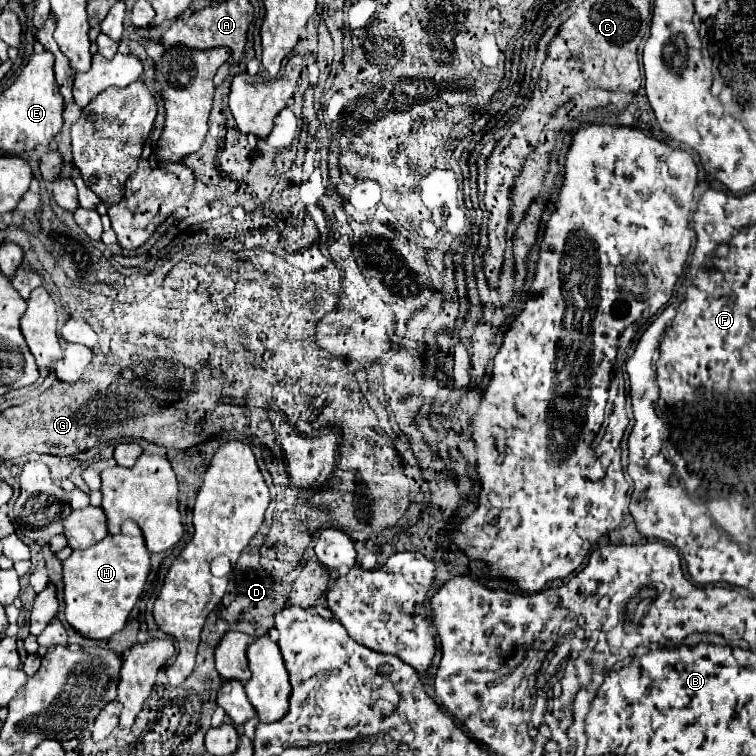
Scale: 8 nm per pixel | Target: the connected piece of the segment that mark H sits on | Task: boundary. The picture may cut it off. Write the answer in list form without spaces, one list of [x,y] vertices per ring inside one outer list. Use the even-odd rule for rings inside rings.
[[[125,522],[125,532],[117,536],[107,536],[101,542],[93,544],[87,550],[73,550],[73,554],[63,560],[63,600],[65,600],[65,618],[69,626],[89,640],[107,640],[111,634],[123,630],[137,598],[143,592],[149,574],[149,552],[143,544],[143,534],[137,524]]]

